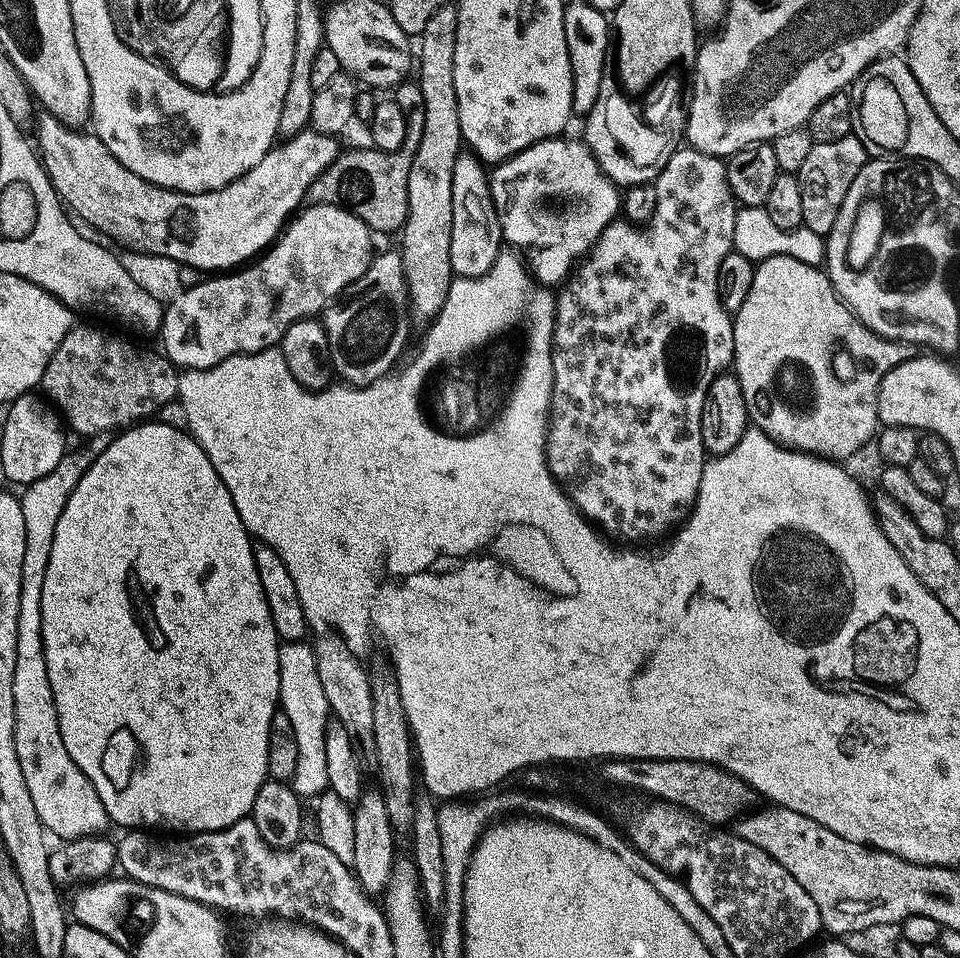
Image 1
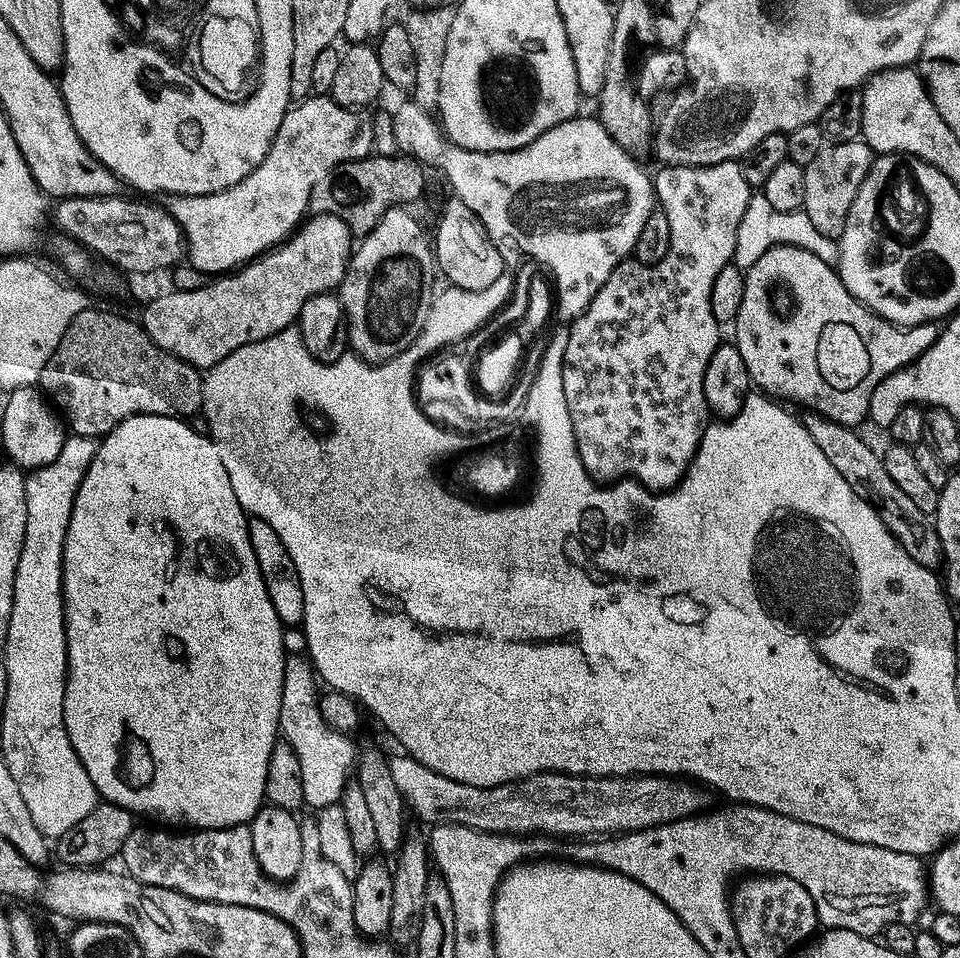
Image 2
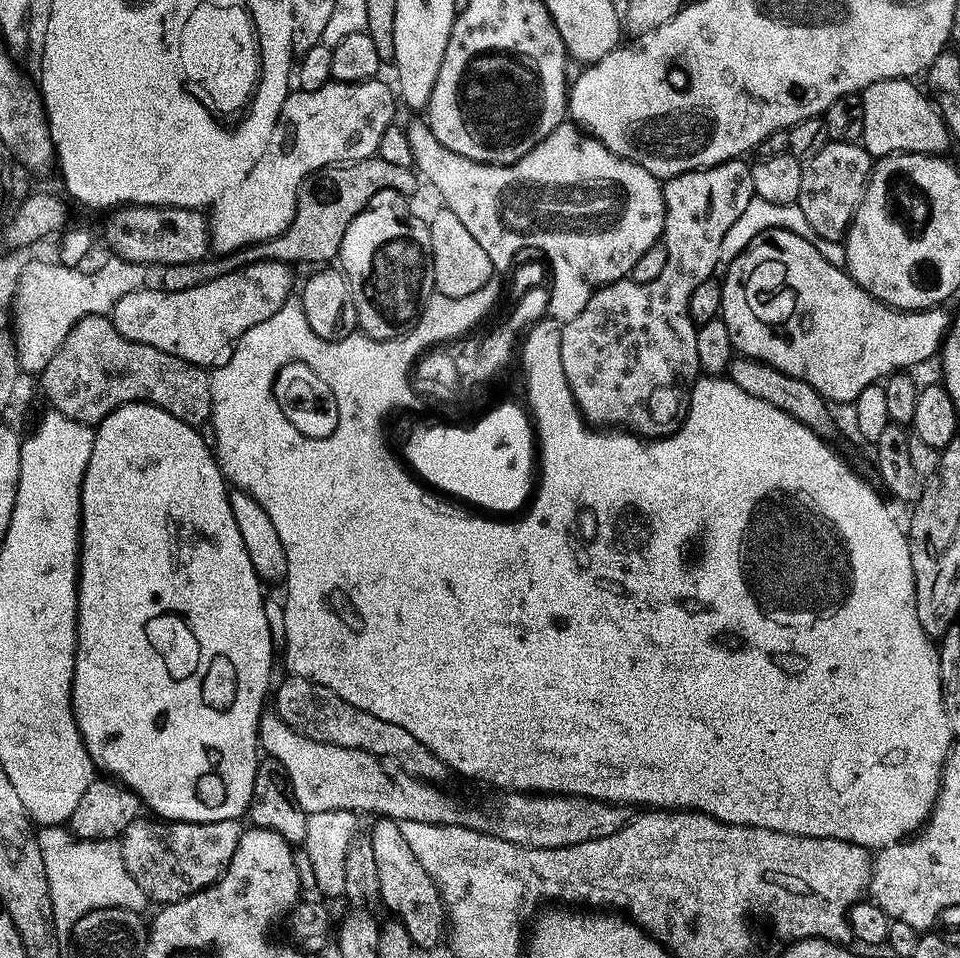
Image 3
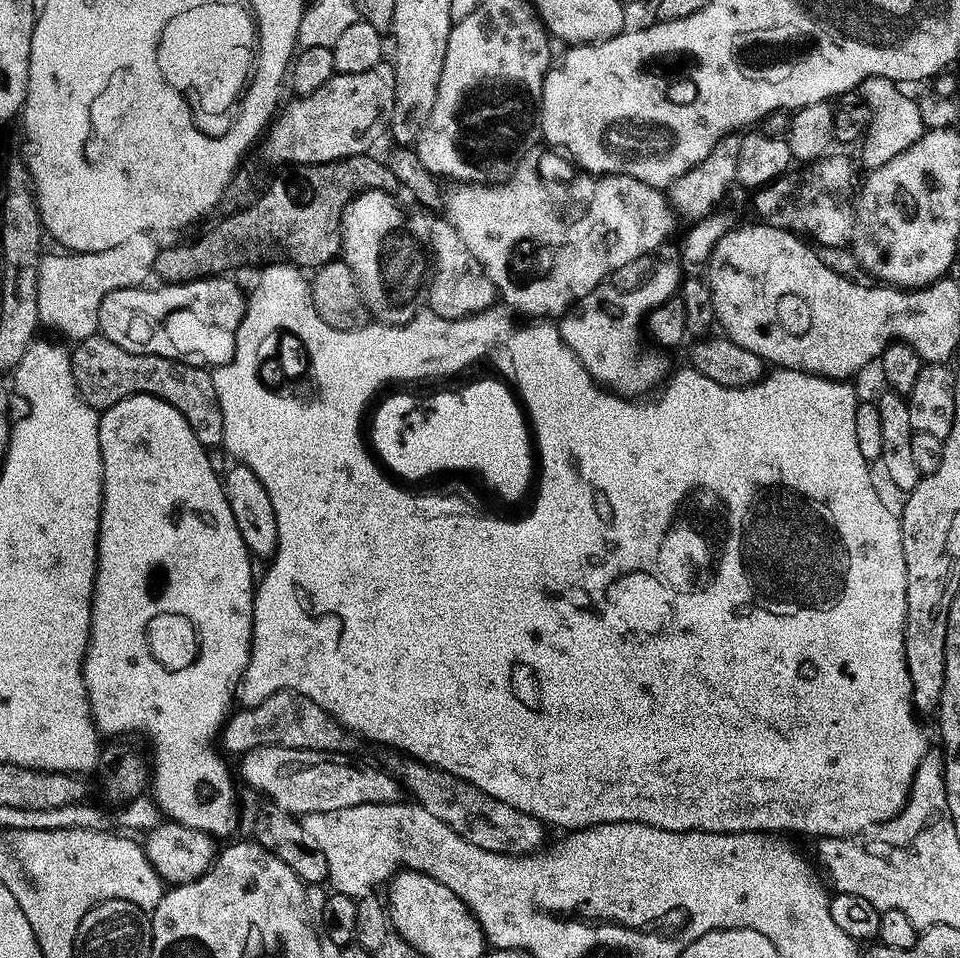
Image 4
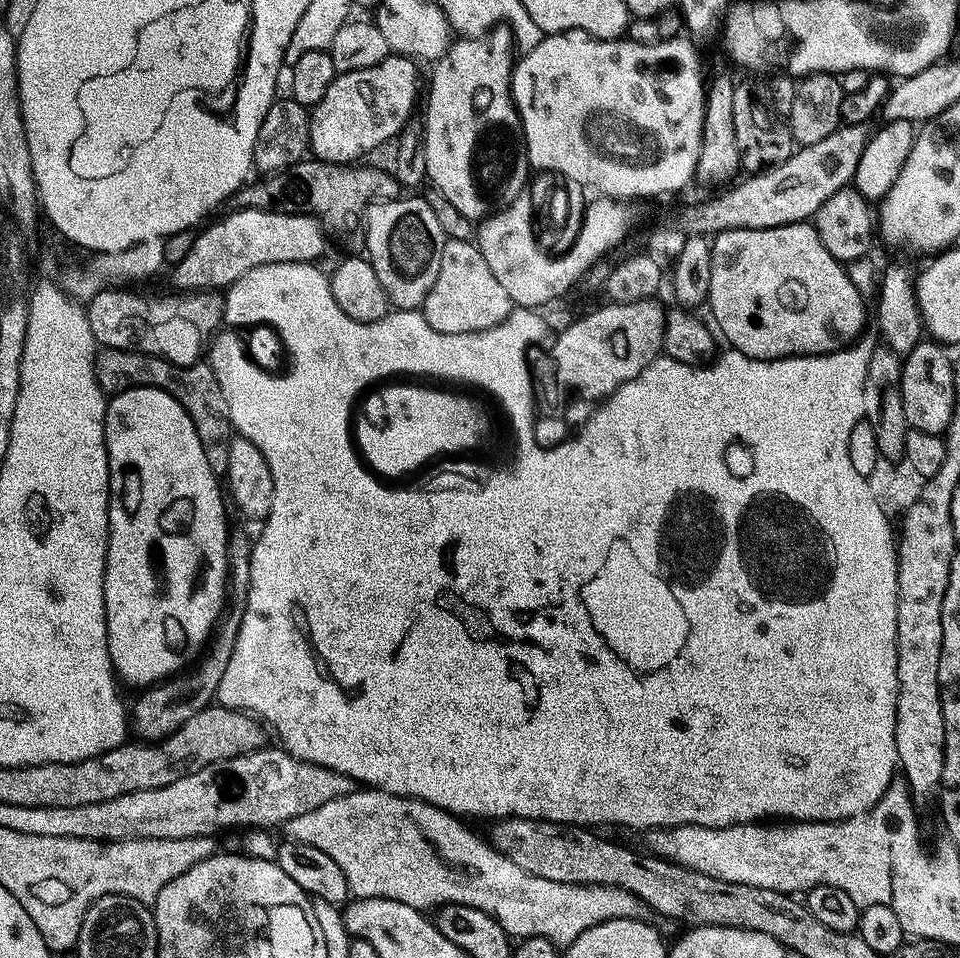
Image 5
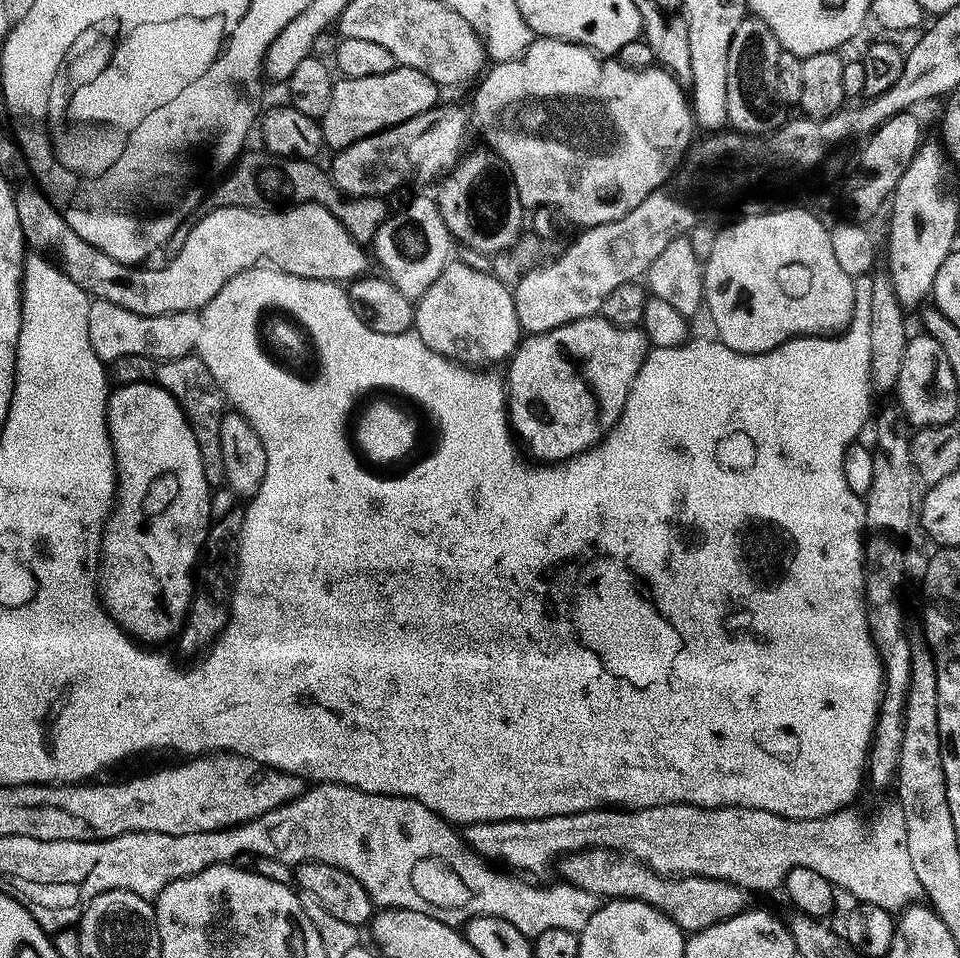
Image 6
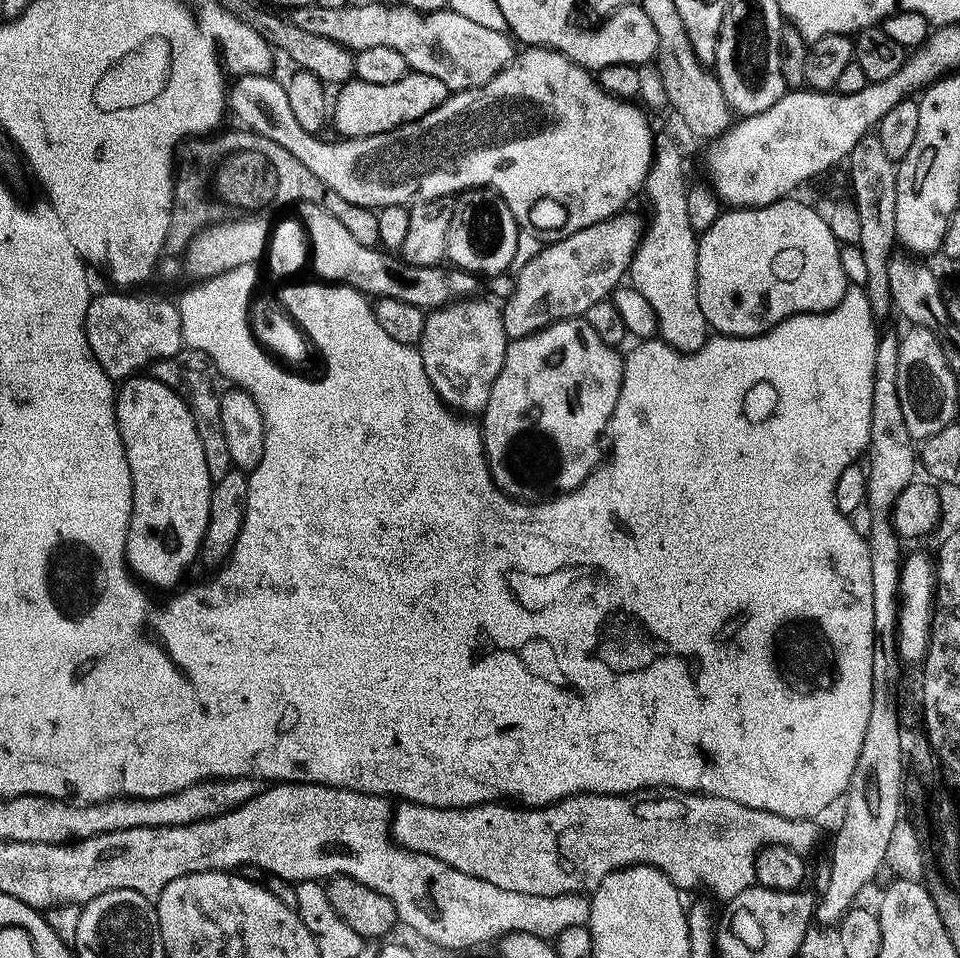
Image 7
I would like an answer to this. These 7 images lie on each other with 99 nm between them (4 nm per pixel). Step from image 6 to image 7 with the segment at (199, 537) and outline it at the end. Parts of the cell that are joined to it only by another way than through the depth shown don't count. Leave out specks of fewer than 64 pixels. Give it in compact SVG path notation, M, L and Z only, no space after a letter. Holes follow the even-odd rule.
M132 378L119 389L116 397L116 421L122 434L122 442L126 450L126 458L130 462L130 474L132 475L132 521L128 531L128 566L132 575L145 585L156 588L175 589L180 579L188 572L188 567L196 560L200 547L205 547L208 539L208 527L210 526L210 502L212 501L212 490L214 482L210 478L210 470L206 470L206 454L202 454L202 438L198 438L198 426L192 417L192 411L188 404L177 392L170 390L162 382L154 378Z

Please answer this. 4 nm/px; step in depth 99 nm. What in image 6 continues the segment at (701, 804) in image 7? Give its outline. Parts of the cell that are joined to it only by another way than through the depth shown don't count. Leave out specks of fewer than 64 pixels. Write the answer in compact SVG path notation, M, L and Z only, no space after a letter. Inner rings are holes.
M895 803L886 805L880 816L873 818L869 828L860 821L856 810L837 812L821 820L787 820L778 814L749 808L695 808L689 804L671 804L646 810L601 810L545 820L474 824L467 832L466 843L477 856L489 862L501 860L509 864L504 866L516 874L544 872L556 859L559 861L594 848L607 848L609 852L631 856L638 863L655 870L659 876L704 876L706 879L736 884L749 894L779 889L789 874L801 868L822 874L822 878L830 881L841 893L849 892L856 899L854 901L878 906L893 914L903 913L919 901L916 899L924 896L922 882L918 882L918 874L914 874L914 862L910 862L910 842L904 813Z

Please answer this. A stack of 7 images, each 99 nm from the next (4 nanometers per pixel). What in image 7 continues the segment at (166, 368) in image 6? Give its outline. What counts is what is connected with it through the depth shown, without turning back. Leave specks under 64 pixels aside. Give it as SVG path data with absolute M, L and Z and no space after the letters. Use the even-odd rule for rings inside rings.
M182 350L176 356L157 360L151 365L150 372L154 379L177 392L187 402L198 426L198 438L202 438L202 454L206 454L206 470L210 470L210 478L213 482L226 478L234 471L234 465L230 458L230 446L226 446L226 434L222 434L222 392L216 389L218 373L212 359L201 352Z

